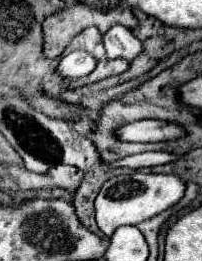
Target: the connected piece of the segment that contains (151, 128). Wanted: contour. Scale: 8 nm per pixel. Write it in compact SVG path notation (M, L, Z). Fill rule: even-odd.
M137 121L127 123L113 131L117 139L121 141L147 141L147 139L175 139L183 135L183 129L179 125L167 125L165 121Z

